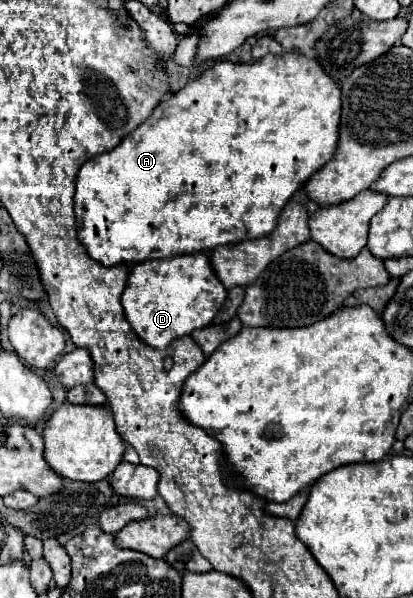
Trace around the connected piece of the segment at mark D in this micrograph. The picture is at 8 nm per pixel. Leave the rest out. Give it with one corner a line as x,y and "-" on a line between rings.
196,252
134,264
122,294
122,306
138,338
152,348
168,348
174,338
188,336
196,328
208,326
226,298
228,290
218,280
210,258
204,252

